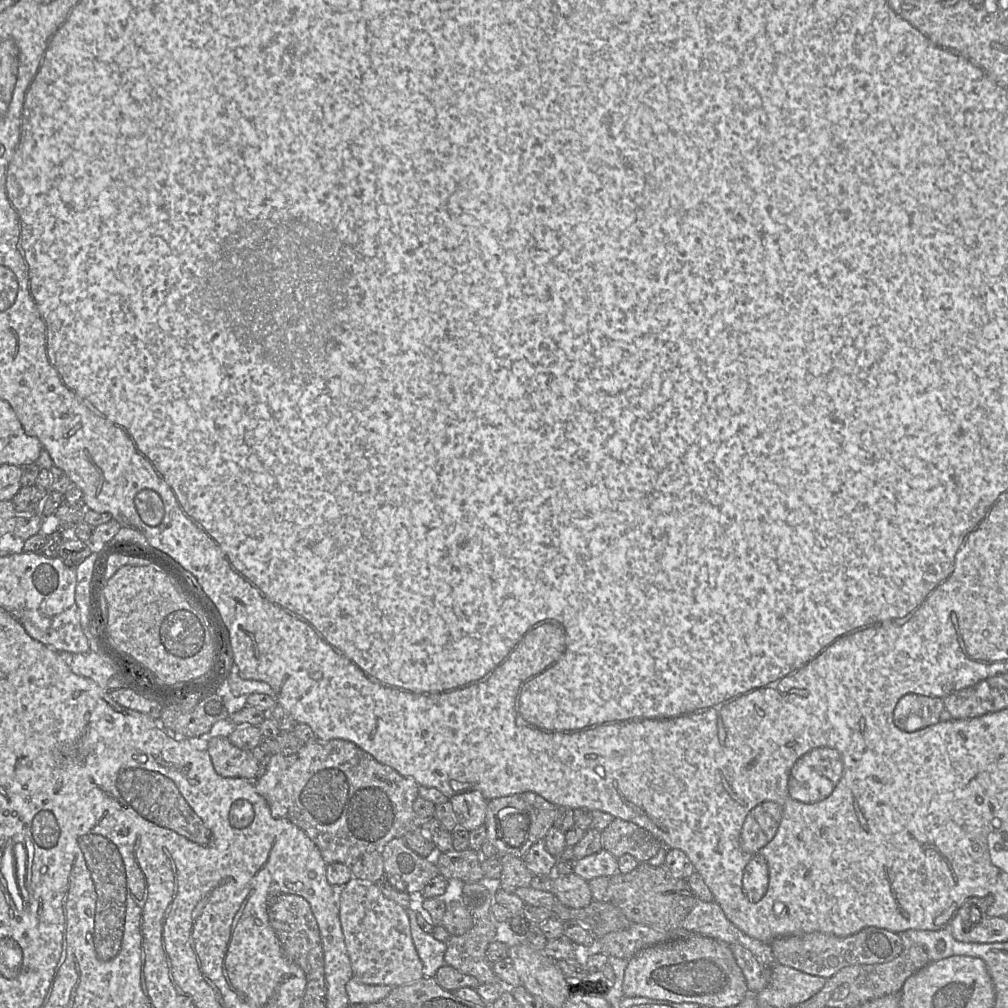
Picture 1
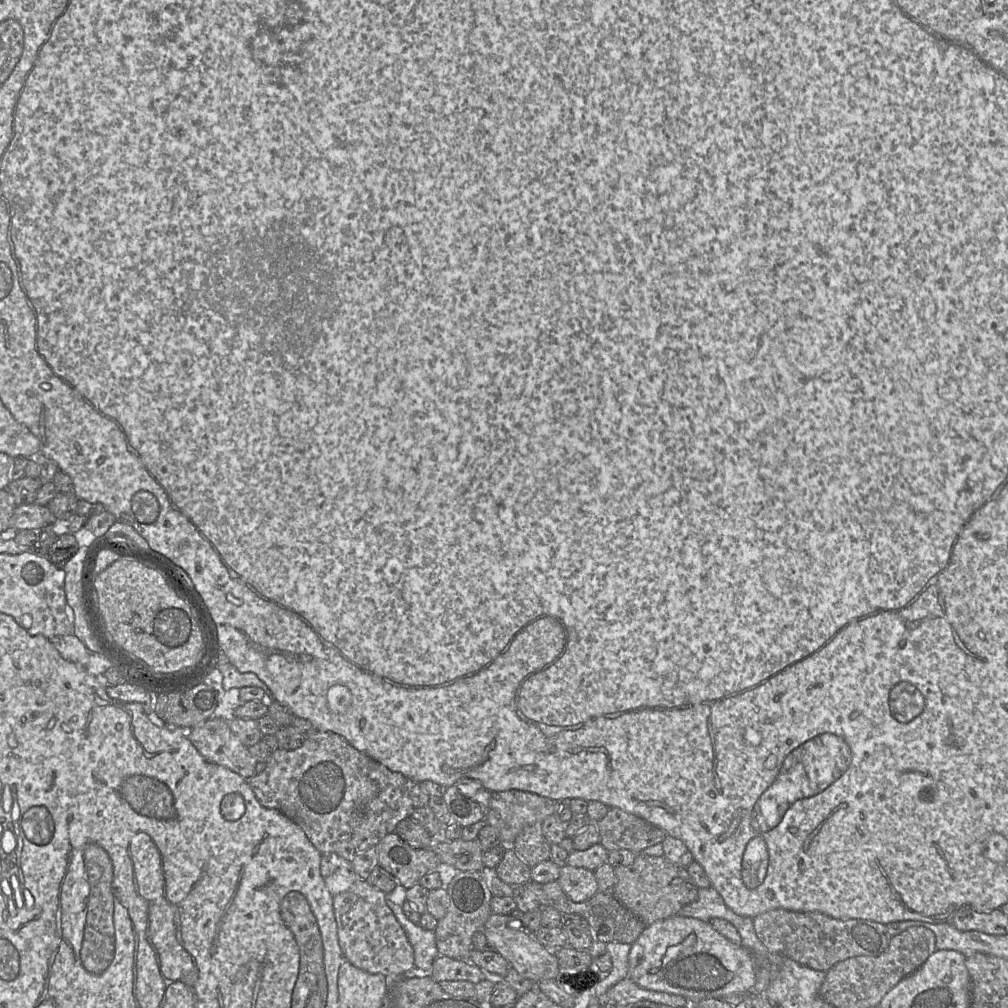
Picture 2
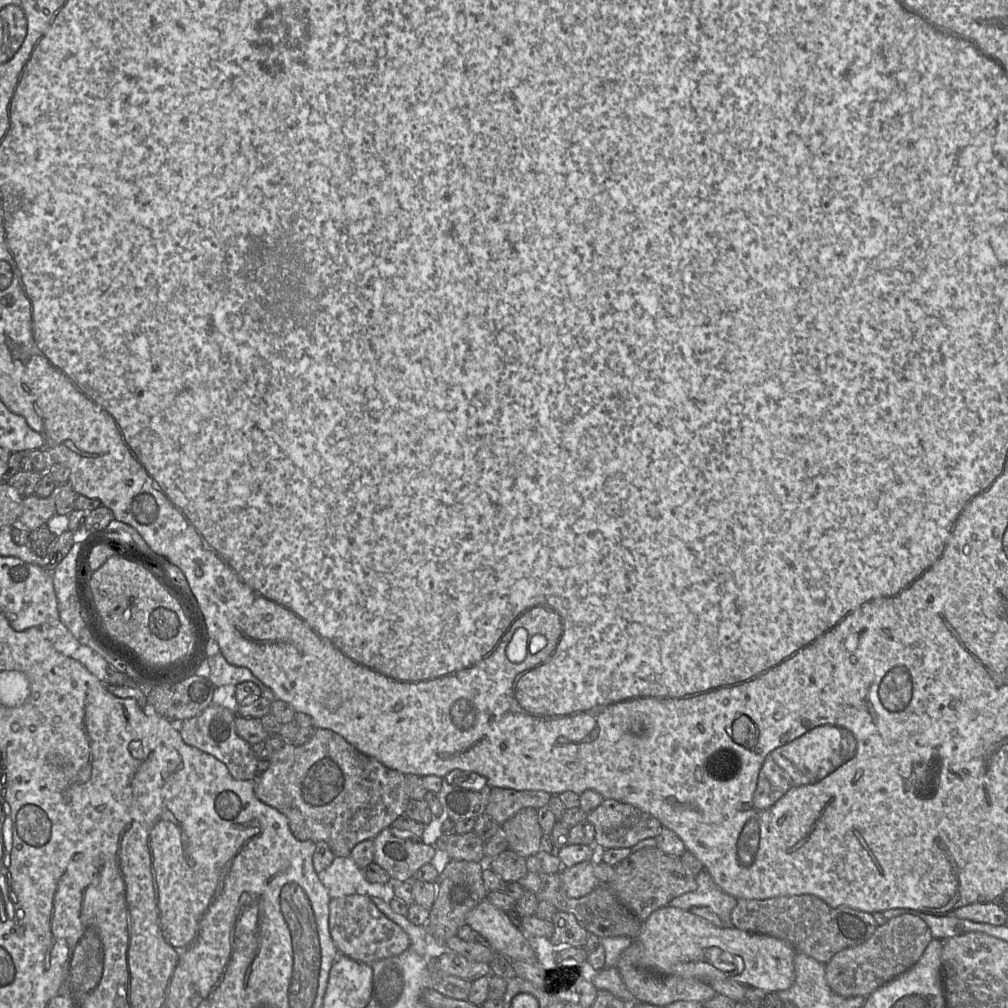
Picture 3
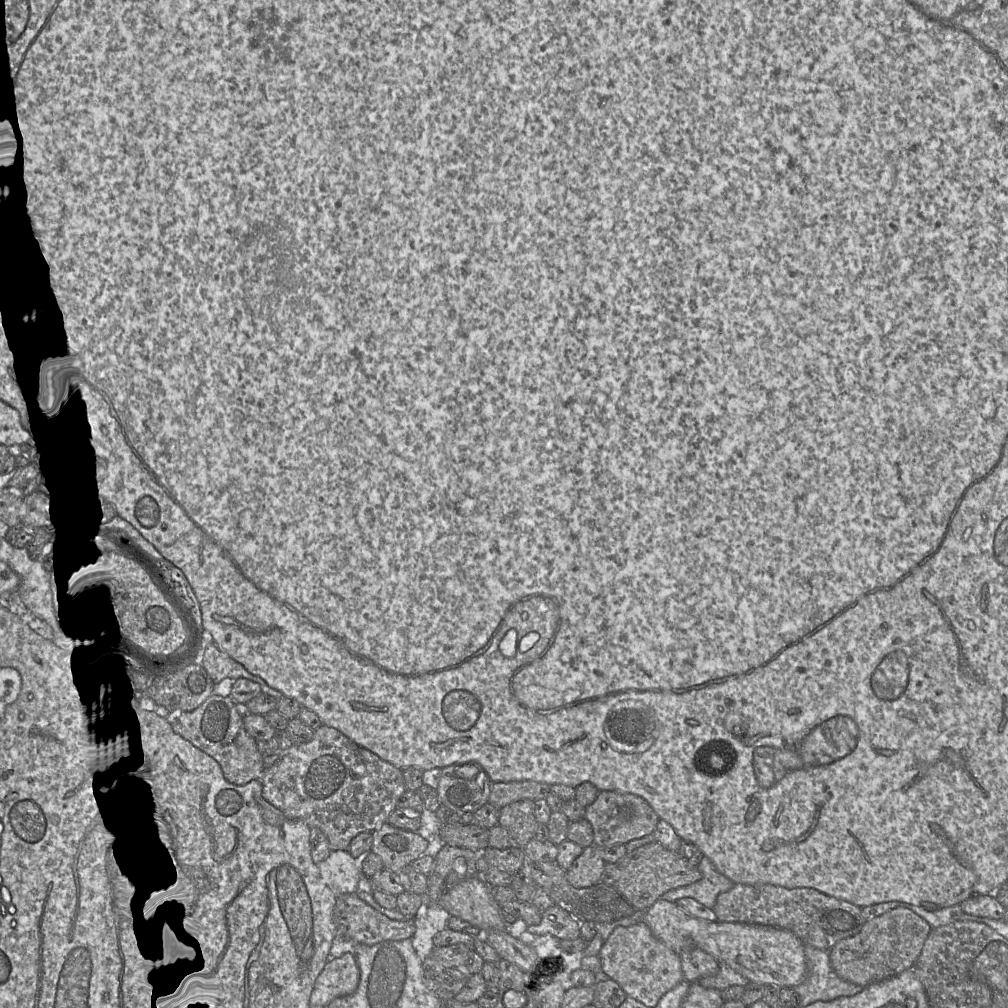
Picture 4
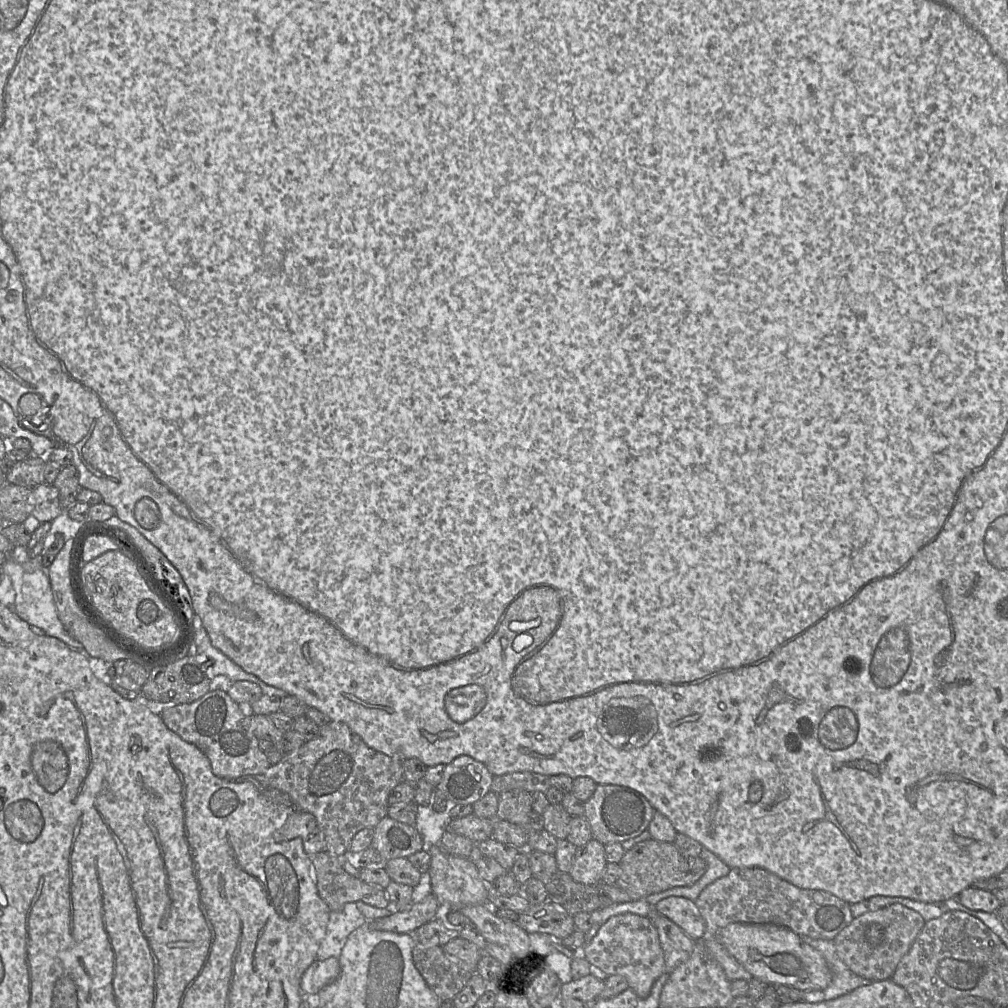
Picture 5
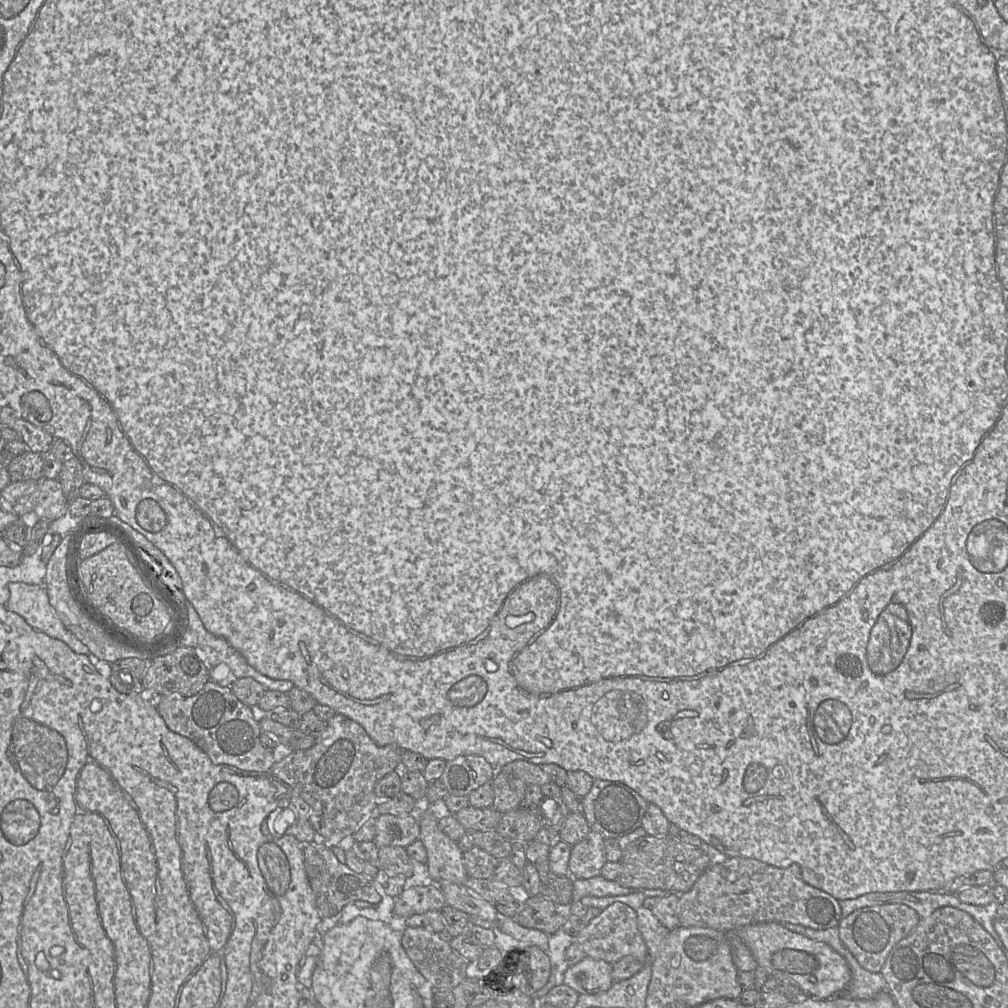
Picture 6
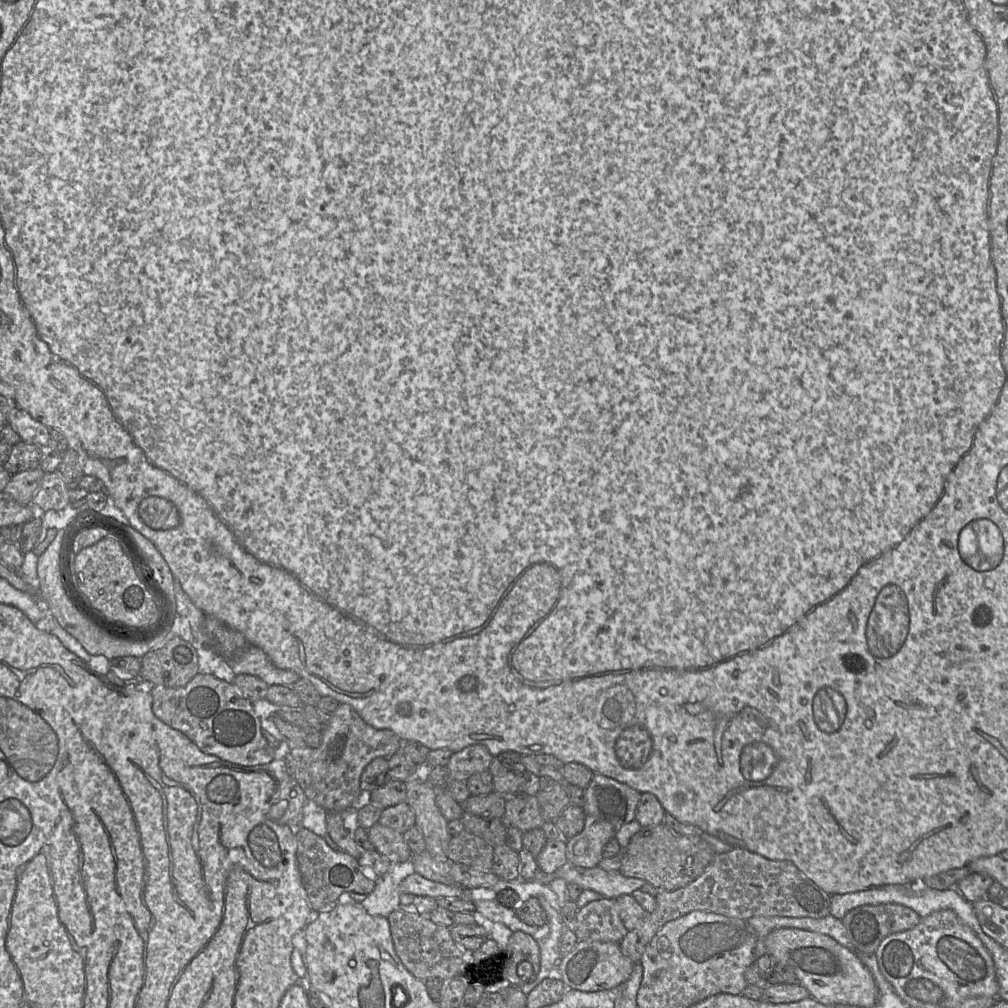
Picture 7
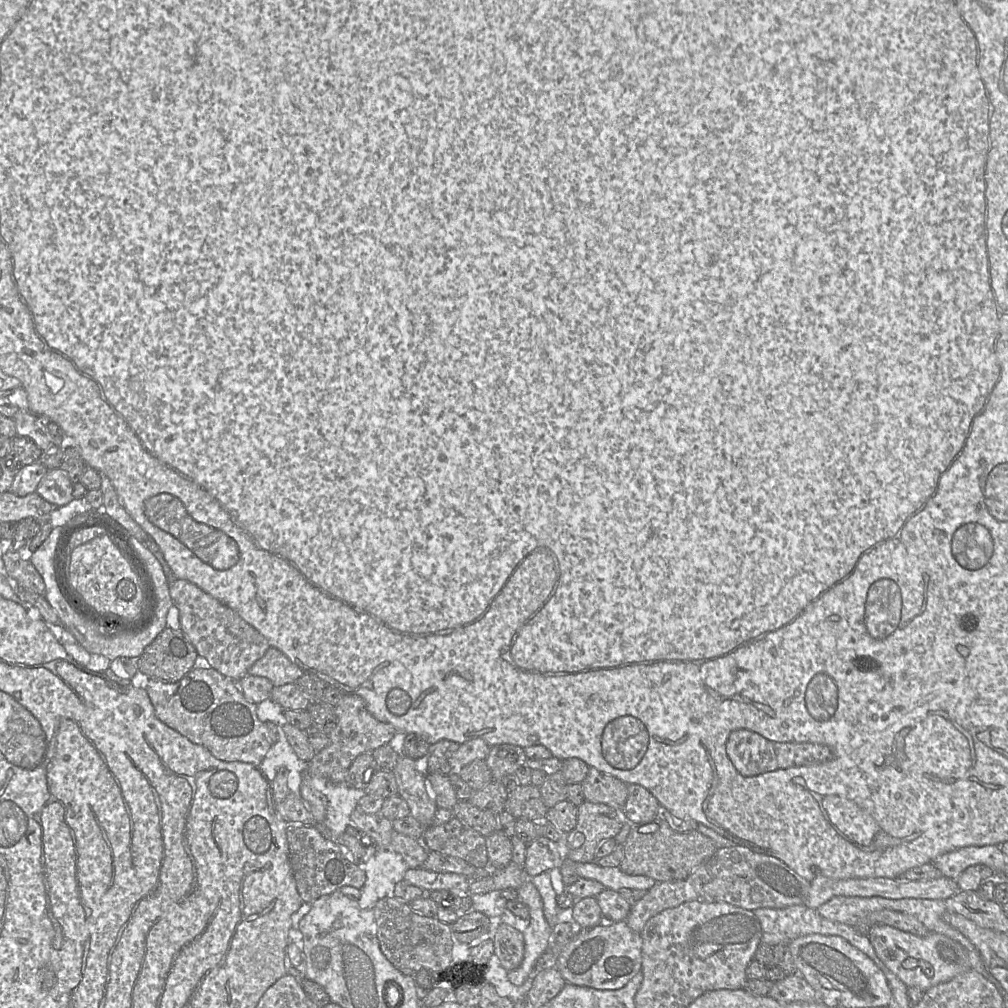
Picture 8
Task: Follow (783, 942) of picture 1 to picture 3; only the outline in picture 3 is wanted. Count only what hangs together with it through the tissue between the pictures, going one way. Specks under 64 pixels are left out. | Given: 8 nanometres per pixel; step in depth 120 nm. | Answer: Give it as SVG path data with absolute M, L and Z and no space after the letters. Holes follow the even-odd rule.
M812 894L764 900L737 899L731 912L731 922L738 929L784 940L790 943L797 953L804 953L825 965L839 951L867 941L878 927L871 913L848 906L833 908Z

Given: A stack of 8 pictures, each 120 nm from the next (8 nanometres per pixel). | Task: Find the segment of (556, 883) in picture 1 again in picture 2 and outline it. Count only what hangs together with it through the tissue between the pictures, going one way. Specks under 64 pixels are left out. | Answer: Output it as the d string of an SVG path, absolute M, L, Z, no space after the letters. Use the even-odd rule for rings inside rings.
M561 867L558 882L569 899L583 902L598 892L595 873L583 867Z

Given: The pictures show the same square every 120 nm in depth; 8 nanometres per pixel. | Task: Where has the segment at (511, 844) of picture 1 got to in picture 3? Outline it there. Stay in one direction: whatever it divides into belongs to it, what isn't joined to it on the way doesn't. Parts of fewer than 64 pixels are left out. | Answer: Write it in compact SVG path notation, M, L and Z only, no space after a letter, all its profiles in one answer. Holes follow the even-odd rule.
M494 787L491 789L484 813L502 825L523 808L539 809L548 805L552 794L541 790L514 790Z

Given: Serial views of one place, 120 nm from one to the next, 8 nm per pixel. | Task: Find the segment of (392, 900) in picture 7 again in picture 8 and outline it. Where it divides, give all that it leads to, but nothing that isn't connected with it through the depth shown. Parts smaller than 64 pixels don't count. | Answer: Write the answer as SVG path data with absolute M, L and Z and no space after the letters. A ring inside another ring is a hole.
M378 849L366 863L358 866L365 872L366 882L357 901L367 910L372 910L382 898L394 897L395 885L404 880L409 869L401 855L391 849Z

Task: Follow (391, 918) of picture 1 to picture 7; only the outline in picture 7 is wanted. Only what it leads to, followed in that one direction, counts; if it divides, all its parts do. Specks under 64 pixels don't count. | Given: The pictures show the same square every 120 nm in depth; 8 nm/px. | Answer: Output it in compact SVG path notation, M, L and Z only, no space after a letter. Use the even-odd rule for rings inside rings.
M413 873L406 877L400 885L400 894L407 893L417 896L429 896L437 898L453 898L466 896L468 890L458 885L445 885L424 878L423 876Z

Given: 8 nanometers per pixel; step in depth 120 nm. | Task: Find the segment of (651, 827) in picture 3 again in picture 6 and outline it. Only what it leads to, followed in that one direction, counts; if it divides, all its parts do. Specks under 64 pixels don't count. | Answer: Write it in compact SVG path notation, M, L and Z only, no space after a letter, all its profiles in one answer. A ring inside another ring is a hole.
M594 780L591 790L583 800L583 814L591 830L600 833L605 839L619 839L641 827L649 804L623 783L607 780Z

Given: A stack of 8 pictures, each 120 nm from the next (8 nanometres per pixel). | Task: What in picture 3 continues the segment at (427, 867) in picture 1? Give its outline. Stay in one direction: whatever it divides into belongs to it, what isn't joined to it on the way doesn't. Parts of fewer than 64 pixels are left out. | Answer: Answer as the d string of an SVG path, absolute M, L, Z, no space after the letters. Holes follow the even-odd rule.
M383 829L374 839L374 860L385 869L392 879L411 882L417 871L431 863L436 846L427 845L422 840L400 838Z

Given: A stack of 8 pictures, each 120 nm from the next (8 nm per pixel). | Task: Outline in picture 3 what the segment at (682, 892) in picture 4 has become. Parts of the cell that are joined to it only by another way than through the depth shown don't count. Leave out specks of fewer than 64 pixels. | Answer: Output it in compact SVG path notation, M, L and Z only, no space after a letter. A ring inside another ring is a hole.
M706 868L696 876L697 888L672 899L669 906L690 911L693 907L710 908L722 919L726 927L731 927L731 912L737 904L737 899L725 893L713 880Z

